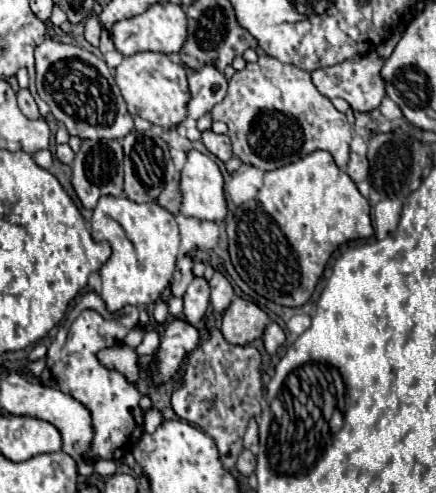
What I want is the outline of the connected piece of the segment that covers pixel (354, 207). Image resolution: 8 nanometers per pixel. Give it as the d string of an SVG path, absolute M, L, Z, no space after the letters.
M323 150L265 172L263 182L257 198L241 204L227 222L231 262L257 294L281 306L303 306L311 298L329 256L349 240L373 236L371 208L355 182Z

